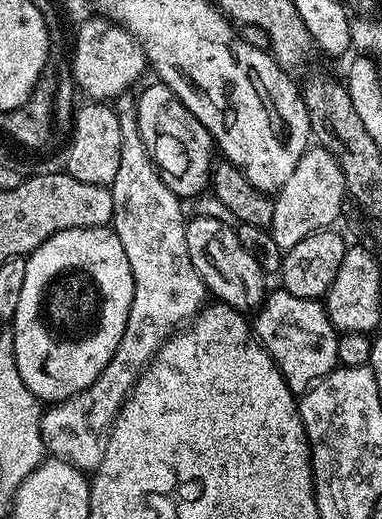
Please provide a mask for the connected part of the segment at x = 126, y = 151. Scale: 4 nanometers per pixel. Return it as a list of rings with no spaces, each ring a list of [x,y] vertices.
[[[126,92],[116,99],[115,109],[119,116],[119,132],[121,147],[119,148],[119,168],[115,172],[112,184],[113,220],[111,229],[119,236],[119,244],[123,244],[123,252],[127,252],[127,264],[131,264],[133,277],[133,295],[131,308],[127,316],[127,324],[123,328],[123,336],[119,340],[119,348],[115,348],[115,356],[103,368],[101,375],[83,392],[65,398],[62,402],[52,403],[41,416],[41,436],[46,451],[52,457],[70,462],[75,468],[84,472],[92,472],[101,462],[101,452],[107,441],[107,435],[113,419],[121,410],[121,405],[133,391],[133,385],[141,377],[146,366],[153,361],[157,350],[169,338],[178,333],[186,324],[193,321],[207,302],[207,291],[199,272],[195,272],[195,264],[191,264],[191,252],[187,252],[187,232],[185,224],[187,214],[181,211],[182,199],[178,198],[167,184],[163,184],[161,173],[157,170],[153,157],[147,152],[147,144],[143,144],[143,136],[139,136],[137,123],[137,100],[132,93]]]

